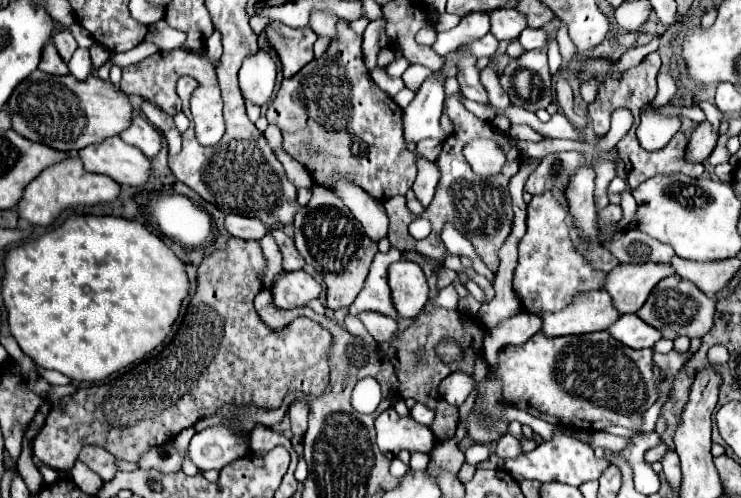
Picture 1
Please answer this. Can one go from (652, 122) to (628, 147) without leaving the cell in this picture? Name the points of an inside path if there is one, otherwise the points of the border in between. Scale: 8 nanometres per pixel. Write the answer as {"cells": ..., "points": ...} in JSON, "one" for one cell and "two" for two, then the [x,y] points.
{"cells":"two","points":[[635,128],[639,145],[648,151],[663,149],[672,140],[672,137],[675,137],[677,132],[681,130]]}

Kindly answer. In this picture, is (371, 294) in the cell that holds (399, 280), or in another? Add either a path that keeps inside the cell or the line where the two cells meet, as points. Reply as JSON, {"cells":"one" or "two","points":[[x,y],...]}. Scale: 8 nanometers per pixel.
{"cells":"two","points":[[403,258],[390,265],[388,269],[388,283],[394,307],[398,315],[404,318],[404,321]]}

